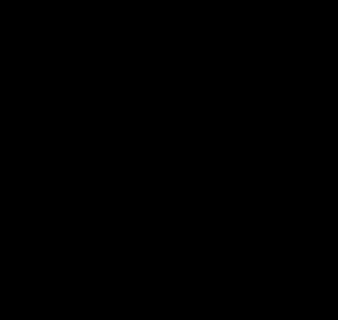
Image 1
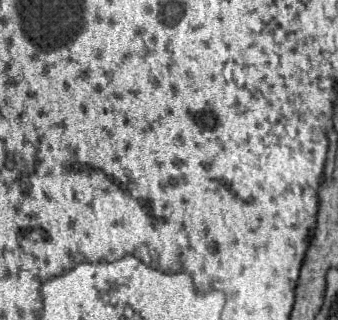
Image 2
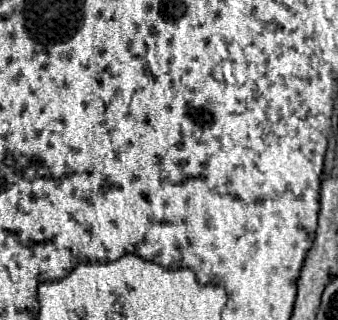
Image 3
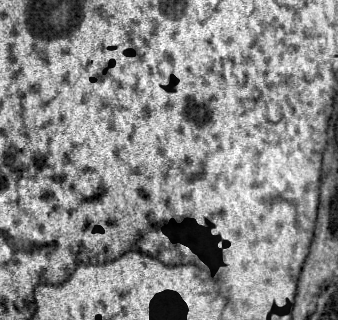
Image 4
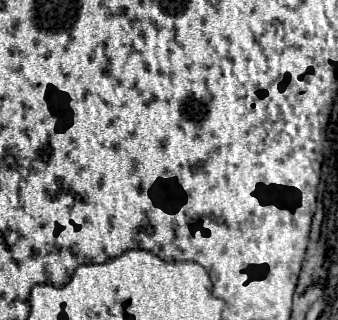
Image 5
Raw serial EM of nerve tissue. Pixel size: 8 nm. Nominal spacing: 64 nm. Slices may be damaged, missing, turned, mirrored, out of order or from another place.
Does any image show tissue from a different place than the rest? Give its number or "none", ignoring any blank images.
none

